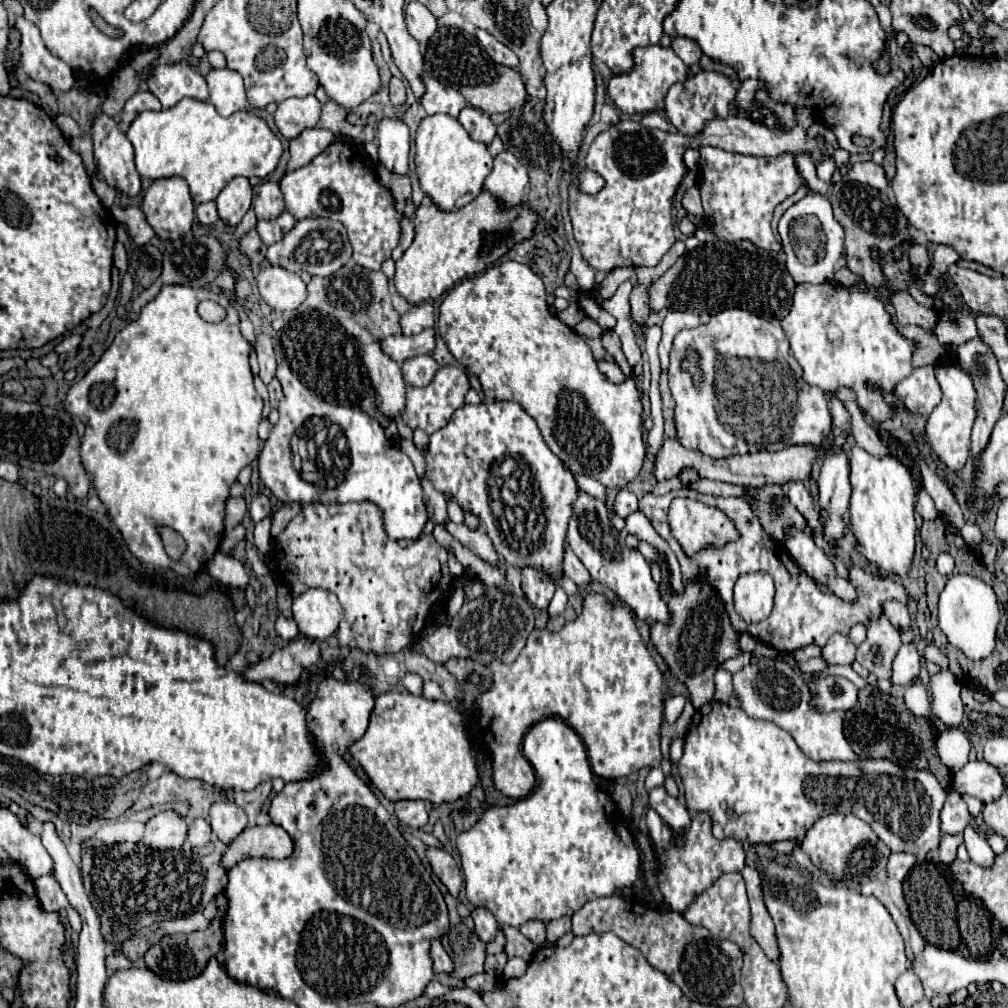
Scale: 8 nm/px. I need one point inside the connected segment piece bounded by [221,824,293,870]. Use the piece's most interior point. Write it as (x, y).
(256, 841)

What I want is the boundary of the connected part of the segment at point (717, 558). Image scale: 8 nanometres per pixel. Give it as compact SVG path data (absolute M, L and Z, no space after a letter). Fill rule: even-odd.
M681 488L681 490L673 490L665 496L655 496L655 494L645 494L641 498L639 504L641 512L651 520L653 528L661 534L661 538L665 538L671 546L671 550L677 554L679 564L681 564L681 574L683 574L683 582L691 582L691 580L705 580L709 586L713 586L719 594L719 598L725 604L725 610L731 618L731 624L737 632L751 632L755 638L759 638L763 644L773 646L777 652L781 654L791 654L803 646L809 644L817 644L823 646L833 634L847 634L851 630L851 626L855 624L867 624L867 620L871 620L871 616L879 616L881 614L881 604L885 600L899 600L903 604L907 604L907 592L901 584L897 584L895 580L891 580L889 576L881 576L881 574L873 574L871 570L861 570L851 566L851 582L857 588L859 594L859 602L849 604L843 602L837 596L827 596L821 594L815 580L803 572L785 552L785 548L781 548L769 534L763 532L759 518L755 516L755 512L749 508L749 504L741 498L715 498L715 496L707 496L707 494L699 494L691 488ZM673 498L693 498L693 500L701 500L705 504L723 508L723 512L727 512L727 516L731 516L731 520L735 520L735 524L739 524L739 532L741 538L735 544L727 544L727 548L723 548L723 552L699 552L699 556L695 556L695 560L687 560L687 556L683 556L683 550L679 548L679 544L675 544L675 538L671 536L669 524L667 524L667 508L671 504ZM749 572L767 572L773 576L775 580L775 606L773 612L767 620L763 620L757 626L747 626L747 622L733 610L733 584L741 574L749 574Z

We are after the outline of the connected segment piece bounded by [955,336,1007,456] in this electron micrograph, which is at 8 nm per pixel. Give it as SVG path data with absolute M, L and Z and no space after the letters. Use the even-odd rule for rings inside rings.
M979 336L969 340L969 344L959 346L955 352L955 360L961 366L961 370L971 376L975 392L977 392L977 400L975 400L977 418L975 418L975 426L973 426L973 434L971 434L971 454L977 456L987 446L987 440L991 438L991 432L995 426L995 420L999 420L999 416L1001 416L1001 406L1003 406L1007 384L1001 380L995 354L991 352L991 348L987 344L983 344L983 340Z

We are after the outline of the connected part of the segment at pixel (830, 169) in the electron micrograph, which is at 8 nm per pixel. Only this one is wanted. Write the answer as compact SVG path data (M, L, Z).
M825 156L825 158L817 164L817 176L819 176L821 180L829 182L829 180L831 180L831 176L833 176L833 172L835 172L835 168L837 168L835 160L833 160L831 156Z

